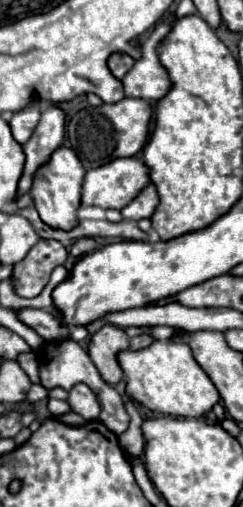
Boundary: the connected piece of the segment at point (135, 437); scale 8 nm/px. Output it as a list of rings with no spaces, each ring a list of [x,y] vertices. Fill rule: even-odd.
[[[127,399],[125,411],[129,413],[131,421],[129,421],[129,429],[119,435],[119,443],[123,443],[123,449],[125,449],[129,455],[141,457],[141,455],[143,455],[143,435],[141,435],[139,423],[141,423],[143,419],[141,419],[141,415],[139,415],[137,409],[135,409],[133,399]]]

